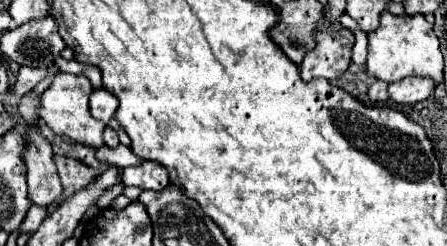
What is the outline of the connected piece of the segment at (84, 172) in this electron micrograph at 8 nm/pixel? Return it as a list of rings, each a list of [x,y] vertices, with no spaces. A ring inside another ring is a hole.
[[[53,156],[53,158],[55,158],[57,172],[63,186],[63,194],[57,198],[57,204],[61,204],[65,198],[81,190],[83,186],[87,186],[97,176],[97,168],[89,168],[87,164],[81,164],[79,160],[73,160],[69,156]]]

